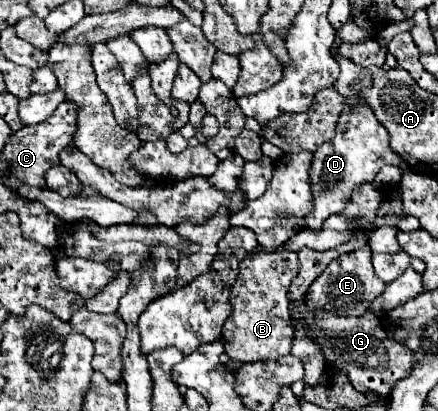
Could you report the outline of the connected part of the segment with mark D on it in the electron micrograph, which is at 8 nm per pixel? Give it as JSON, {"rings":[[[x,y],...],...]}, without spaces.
{"rings":[[[358,102],[356,106],[344,104],[342,116],[336,124],[336,136],[334,140],[322,144],[314,152],[314,162],[310,170],[310,180],[312,180],[312,192],[314,192],[314,212],[306,216],[306,228],[320,232],[322,222],[332,216],[340,214],[354,188],[366,182],[374,182],[374,176],[382,166],[402,166],[402,158],[390,148],[388,144],[388,132],[386,128],[376,120],[374,112],[366,102]]]}

